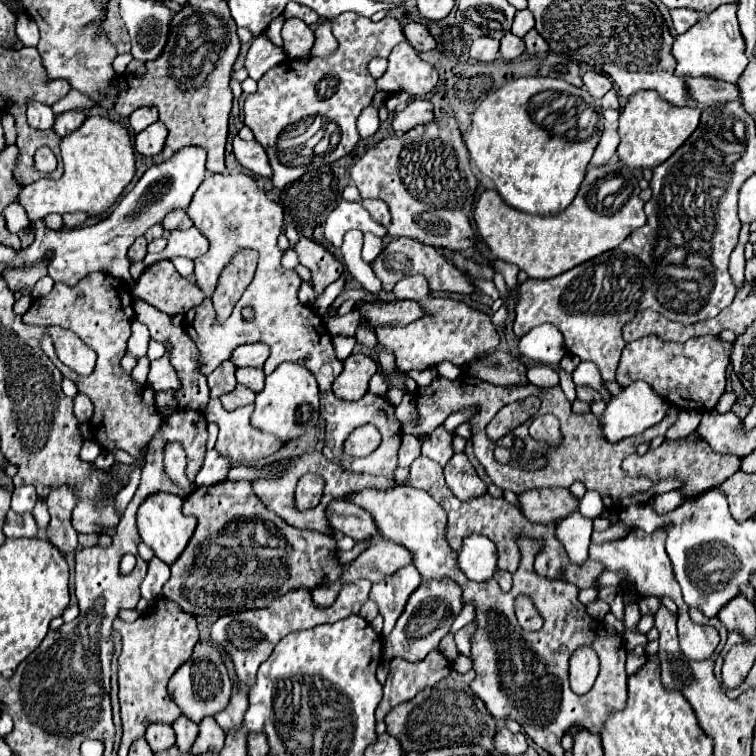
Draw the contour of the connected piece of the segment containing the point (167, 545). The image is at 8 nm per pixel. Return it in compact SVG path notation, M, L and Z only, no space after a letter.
M155 494L149 496L137 512L137 528L141 534L141 540L155 552L155 556L159 560L163 560L165 564L173 564L181 552L187 548L195 526L197 526L197 518L195 516L185 516L181 512L181 504L183 500L179 500L179 496L171 496L171 494Z

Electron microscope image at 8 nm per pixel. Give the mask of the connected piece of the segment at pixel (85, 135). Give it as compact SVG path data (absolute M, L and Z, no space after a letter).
M87 116L85 122L61 140L61 154L65 172L59 180L37 180L21 188L17 204L21 204L31 222L43 220L49 214L65 212L87 212L97 216L105 212L135 174L135 156L131 136L125 124L107 116Z

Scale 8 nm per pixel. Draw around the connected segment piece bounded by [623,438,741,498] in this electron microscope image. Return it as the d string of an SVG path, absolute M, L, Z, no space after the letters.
M683 438L683 440L675 440L669 442L665 440L659 448L651 448L647 454L639 456L639 454L631 454L623 460L623 470L631 476L649 476L653 482L665 480L669 476L681 478L685 482L685 486L681 488L681 492L691 498L691 496L699 496L699 492L707 492L707 488L715 488L721 482L725 482L727 478L731 478L737 470L741 468L741 460L735 456L723 456L711 450L711 446L701 438L701 440L691 440L691 438Z

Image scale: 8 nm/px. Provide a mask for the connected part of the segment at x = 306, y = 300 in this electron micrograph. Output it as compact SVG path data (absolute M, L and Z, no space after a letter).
M302 282L301 288L299 288L299 300L301 300L301 304L313 306L316 298L317 294L315 294L313 287L307 282Z

